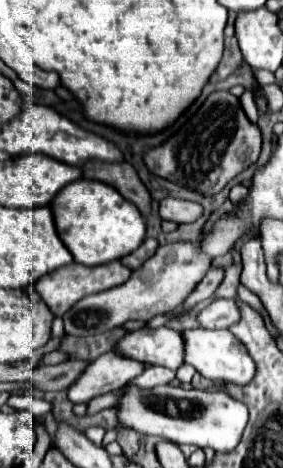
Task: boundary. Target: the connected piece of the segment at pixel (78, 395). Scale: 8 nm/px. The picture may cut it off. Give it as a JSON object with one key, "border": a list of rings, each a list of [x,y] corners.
{"border":[[[107,352],[87,366],[83,376],[67,390],[67,396],[73,404],[85,404],[93,396],[123,388],[127,382],[131,382],[131,378],[143,374],[143,370],[143,362],[121,358],[115,352]]]}

